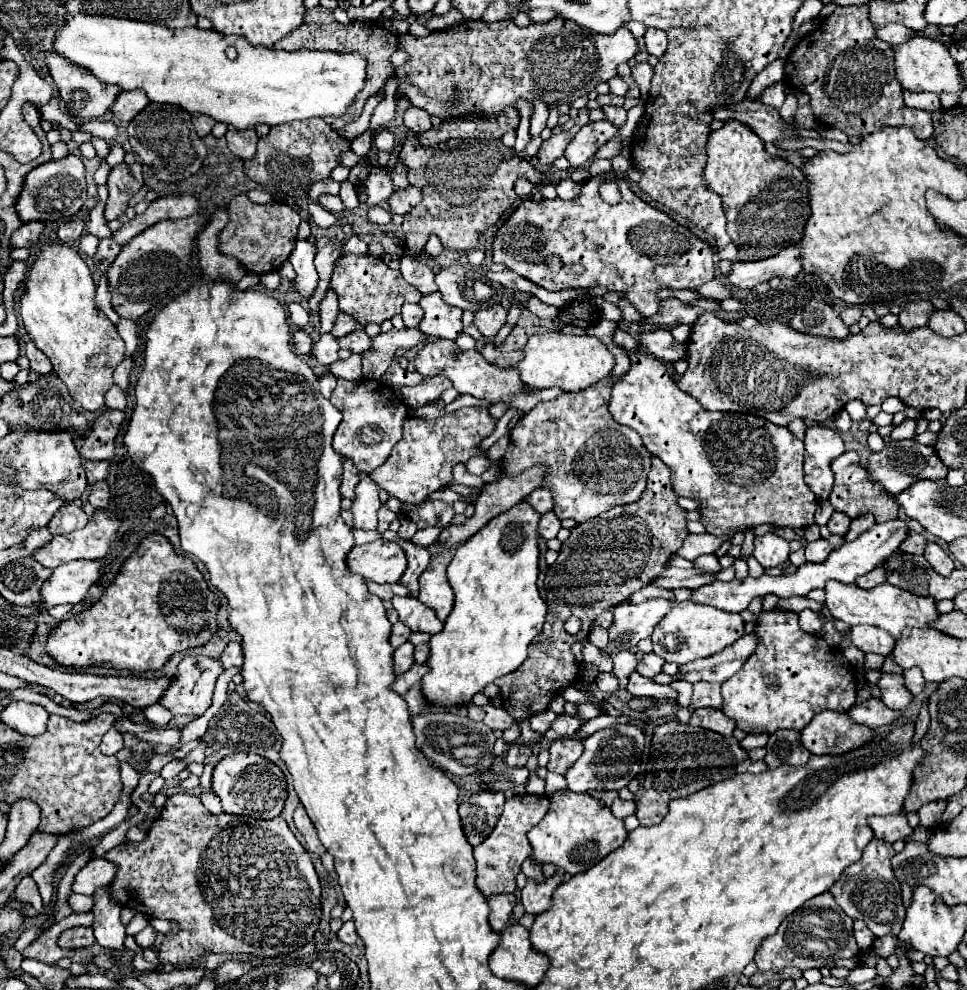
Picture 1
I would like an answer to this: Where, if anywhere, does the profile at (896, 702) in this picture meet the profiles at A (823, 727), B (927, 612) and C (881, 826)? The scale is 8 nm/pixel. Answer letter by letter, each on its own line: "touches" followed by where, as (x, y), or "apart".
A: apart
B: apart
C: apart

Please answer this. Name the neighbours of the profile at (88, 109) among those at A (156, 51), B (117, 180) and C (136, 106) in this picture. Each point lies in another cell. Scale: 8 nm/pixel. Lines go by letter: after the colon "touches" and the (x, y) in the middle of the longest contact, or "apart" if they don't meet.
A: touches (86, 70)
B: apart
C: touches (114, 100)

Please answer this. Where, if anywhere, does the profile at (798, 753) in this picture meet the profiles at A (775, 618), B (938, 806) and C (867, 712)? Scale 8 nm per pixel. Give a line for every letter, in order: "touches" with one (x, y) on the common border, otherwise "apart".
A: touches (785, 728)
B: apart
C: apart

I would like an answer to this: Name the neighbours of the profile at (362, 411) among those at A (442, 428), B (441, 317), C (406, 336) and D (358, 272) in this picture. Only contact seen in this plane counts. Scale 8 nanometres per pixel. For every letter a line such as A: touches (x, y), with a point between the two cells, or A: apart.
A: touches (392, 448)
B: apart
C: touches (372, 378)
D: apart

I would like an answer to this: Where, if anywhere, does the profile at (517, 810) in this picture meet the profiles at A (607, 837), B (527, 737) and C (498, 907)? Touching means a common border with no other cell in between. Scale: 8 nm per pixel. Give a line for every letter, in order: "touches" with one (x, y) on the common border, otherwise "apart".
A: touches (535, 825)
B: apart
C: touches (500, 893)

